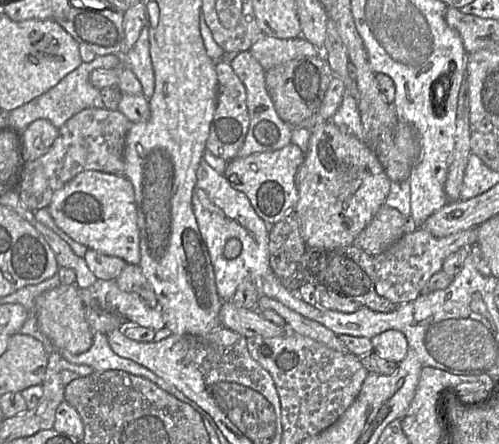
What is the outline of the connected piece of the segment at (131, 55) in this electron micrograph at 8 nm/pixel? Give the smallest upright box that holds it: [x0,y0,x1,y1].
[123,25,155,99]

